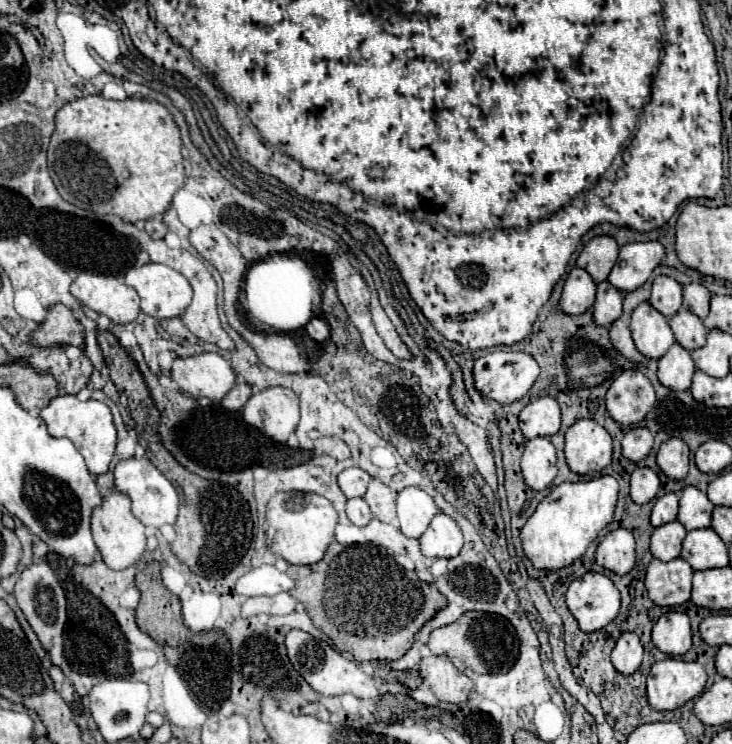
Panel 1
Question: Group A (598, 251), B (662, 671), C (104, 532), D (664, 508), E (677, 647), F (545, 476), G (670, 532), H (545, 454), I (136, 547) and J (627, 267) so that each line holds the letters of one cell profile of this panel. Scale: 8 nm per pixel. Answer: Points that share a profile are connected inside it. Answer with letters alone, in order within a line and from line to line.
A
B
C I
D
E
F H
G
J

